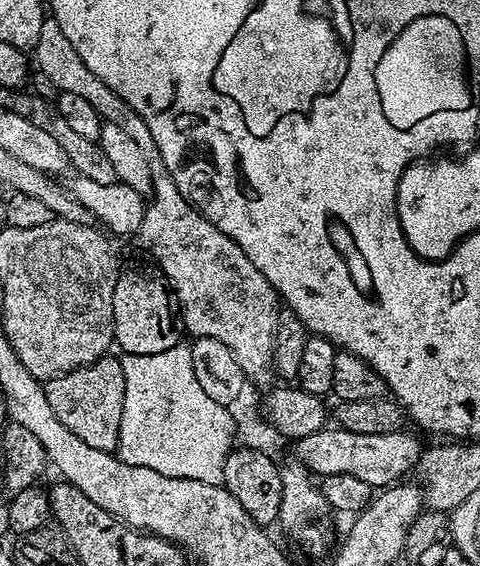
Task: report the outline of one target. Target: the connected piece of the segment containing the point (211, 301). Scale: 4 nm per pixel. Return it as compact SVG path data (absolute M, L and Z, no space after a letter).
M52 18L43 19L40 38L36 38L32 49L32 60L37 71L43 72L59 92L77 94L92 102L105 123L120 126L120 130L124 130L124 134L128 134L128 138L133 138L136 146L144 150L154 187L136 237L137 243L142 243L143 250L154 255L153 263L174 289L185 331L187 328L194 338L203 336L224 342L224 346L232 350L236 362L240 362L240 370L251 385L268 383L272 377L278 333L278 291L271 286L268 278L264 278L264 274L260 274L260 270L256 270L256 266L252 266L248 254L244 254L244 250L240 250L228 234L216 230L208 218L201 216L188 203L186 195L178 189L168 172L168 166L164 166L156 138L152 138L152 130L148 130L144 118L140 118L140 114L136 114L136 110L132 110L132 106L128 106L128 102L124 102L112 86L100 82L100 78L84 66L72 42L68 42L64 30L60 30L60 22Z

